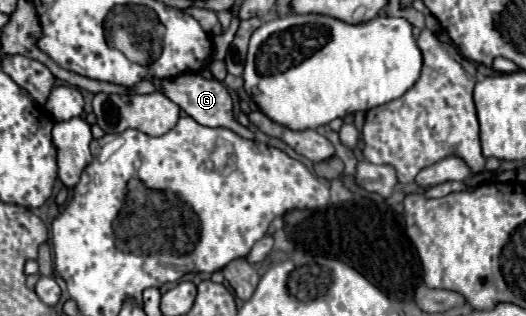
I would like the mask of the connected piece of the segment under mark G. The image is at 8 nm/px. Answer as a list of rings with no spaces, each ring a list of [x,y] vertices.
[[[181,74],[177,78],[165,78],[161,80],[161,92],[169,96],[183,112],[187,112],[195,122],[209,126],[209,128],[229,128],[235,134],[243,138],[255,138],[253,132],[249,132],[245,126],[241,126],[233,116],[233,100],[219,80],[207,80],[201,74]]]

